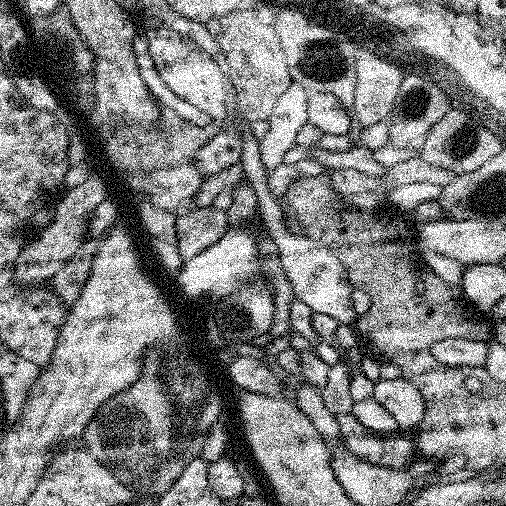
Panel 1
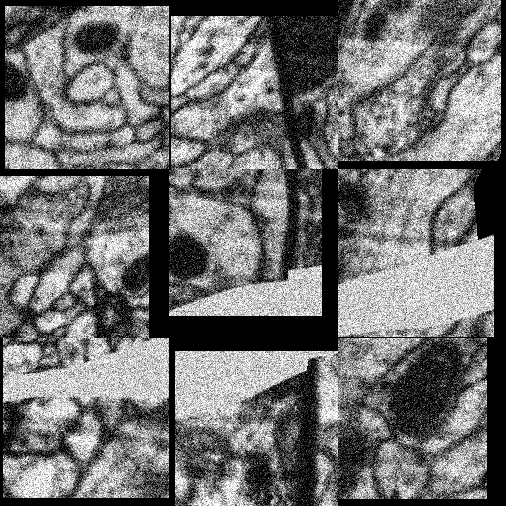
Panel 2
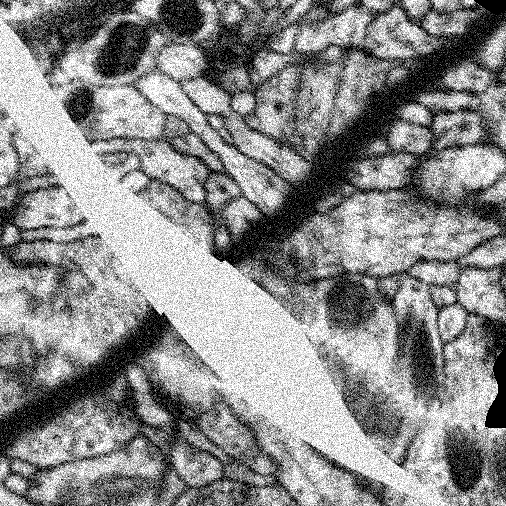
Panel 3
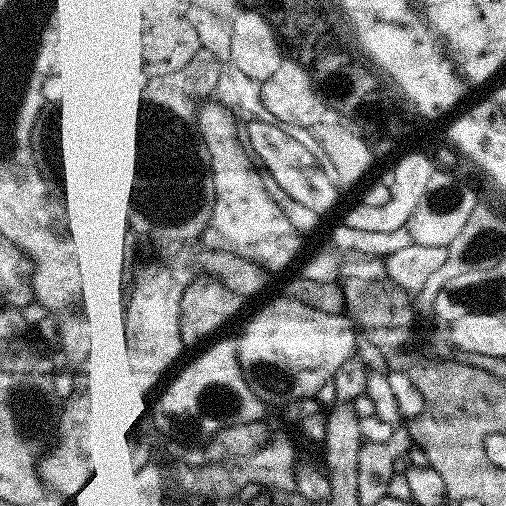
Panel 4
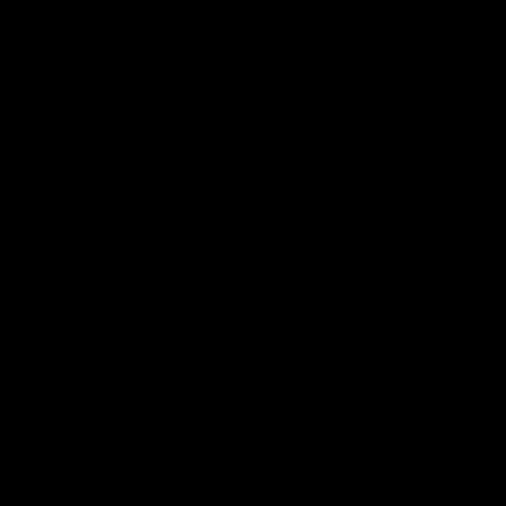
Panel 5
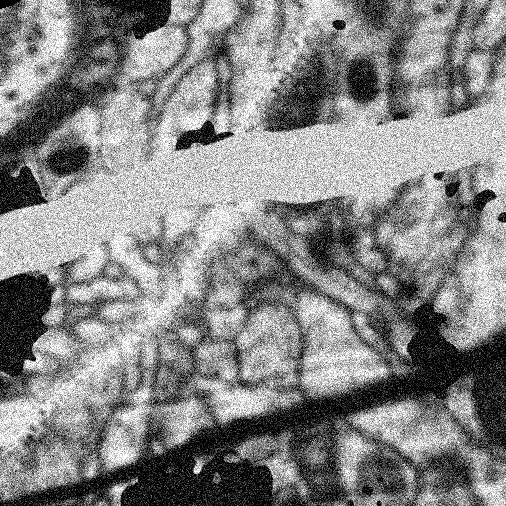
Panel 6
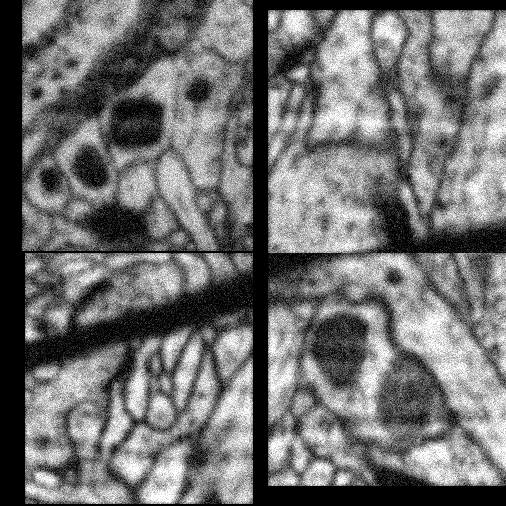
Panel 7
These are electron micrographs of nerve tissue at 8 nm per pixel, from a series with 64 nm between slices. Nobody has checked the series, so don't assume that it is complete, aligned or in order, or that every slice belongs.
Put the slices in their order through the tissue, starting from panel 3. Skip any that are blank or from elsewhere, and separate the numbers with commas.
3, 7, 1, 6, 2, 4

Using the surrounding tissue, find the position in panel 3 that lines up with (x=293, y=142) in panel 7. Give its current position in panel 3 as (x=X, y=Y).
(x=74, y=247)

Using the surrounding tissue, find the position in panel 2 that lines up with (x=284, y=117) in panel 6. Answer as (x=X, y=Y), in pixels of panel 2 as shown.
(x=296, y=64)

